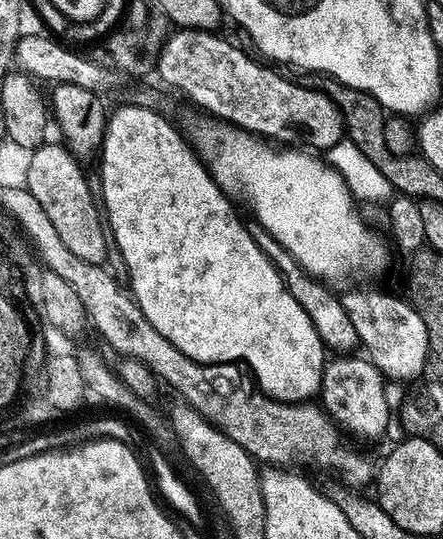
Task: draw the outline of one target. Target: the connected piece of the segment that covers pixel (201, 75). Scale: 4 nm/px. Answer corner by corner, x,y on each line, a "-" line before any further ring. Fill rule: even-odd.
179,29
164,41
157,75
181,94
188,95
197,106
204,107
208,116
224,119
234,127
268,140
286,140
283,138
287,131
292,131
308,143
304,143
308,148
319,153
327,152
342,141
345,137
343,115
324,91
314,91
281,77
274,66
255,59
250,59
241,48
234,47
215,31

